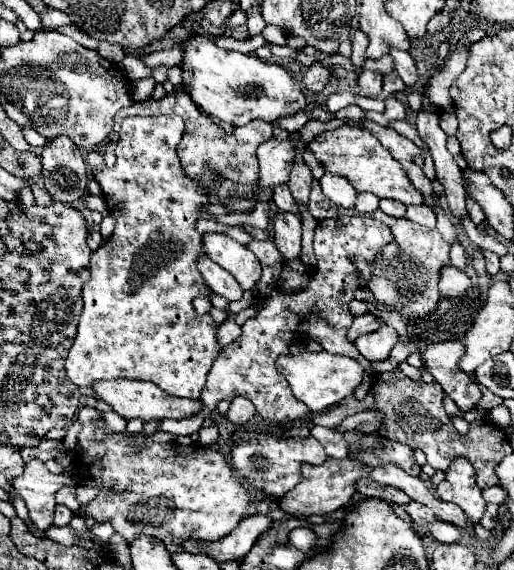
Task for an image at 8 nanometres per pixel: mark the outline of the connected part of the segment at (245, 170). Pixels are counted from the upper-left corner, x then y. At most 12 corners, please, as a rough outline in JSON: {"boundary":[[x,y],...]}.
{"boundary":[[186,92],[122,108],[126,116],[178,114],[178,158],[232,212],[256,204],[256,148],[272,126],[234,134],[202,116]]}

